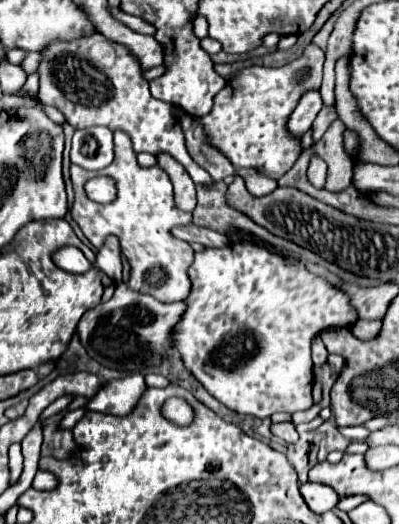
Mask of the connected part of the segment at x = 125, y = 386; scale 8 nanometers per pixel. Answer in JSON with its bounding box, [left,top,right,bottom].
[85,373,145,415]

